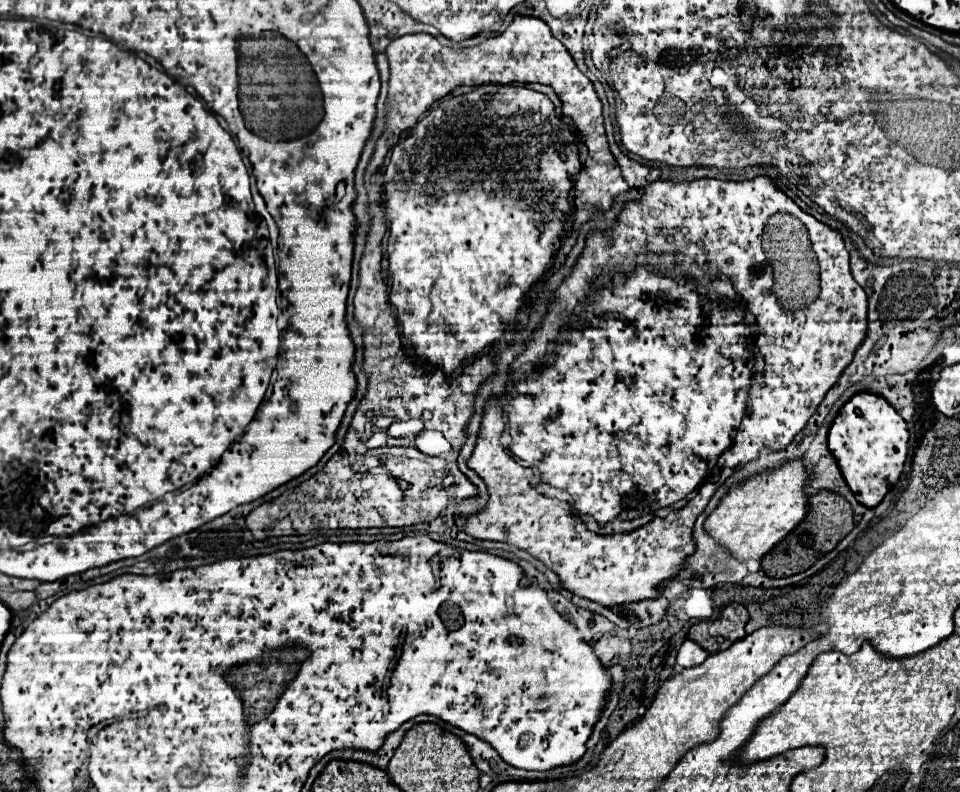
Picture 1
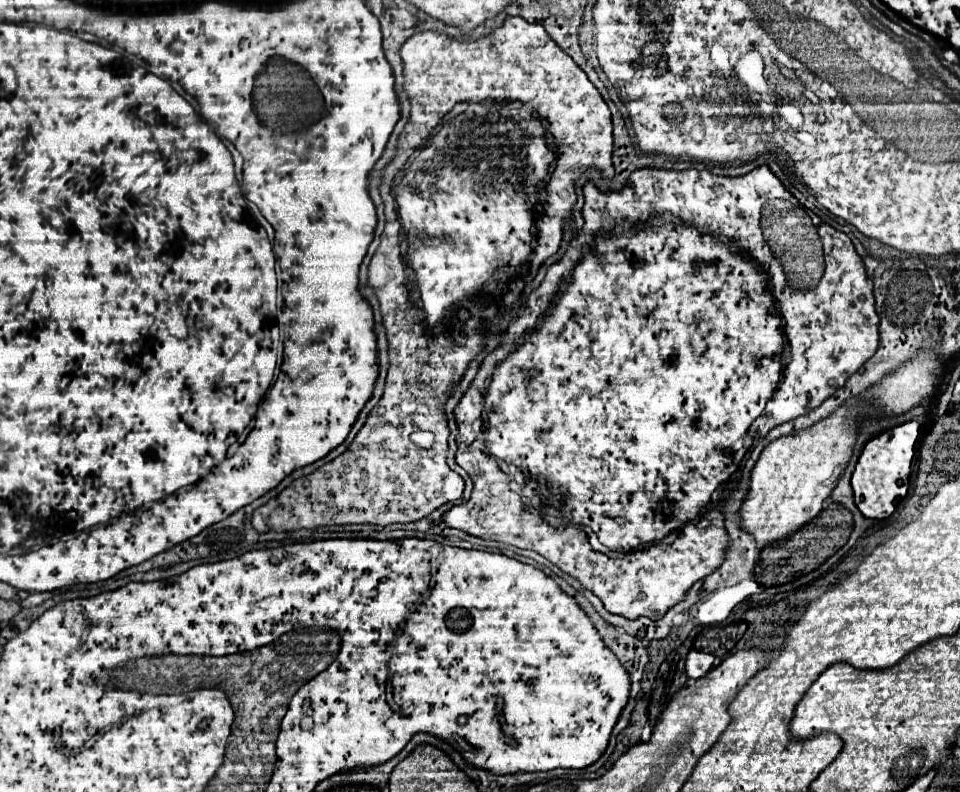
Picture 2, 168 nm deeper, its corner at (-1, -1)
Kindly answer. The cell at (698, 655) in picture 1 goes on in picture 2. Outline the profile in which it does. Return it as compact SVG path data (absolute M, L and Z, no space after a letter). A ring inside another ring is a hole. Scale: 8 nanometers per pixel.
M690 651L686 657L686 673L692 679L702 677L704 673L708 673L708 669L712 669L714 665L714 655L704 653L704 651Z

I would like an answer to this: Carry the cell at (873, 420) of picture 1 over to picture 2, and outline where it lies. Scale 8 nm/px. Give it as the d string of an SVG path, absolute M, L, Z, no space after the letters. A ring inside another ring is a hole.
M908 421L892 429L886 429L884 433L872 437L864 445L858 457L856 469L852 473L852 489L854 489L856 505L864 517L870 517L870 519L890 517L896 509L896 503L906 495L914 447L918 441L918 429L920 425L916 421Z

